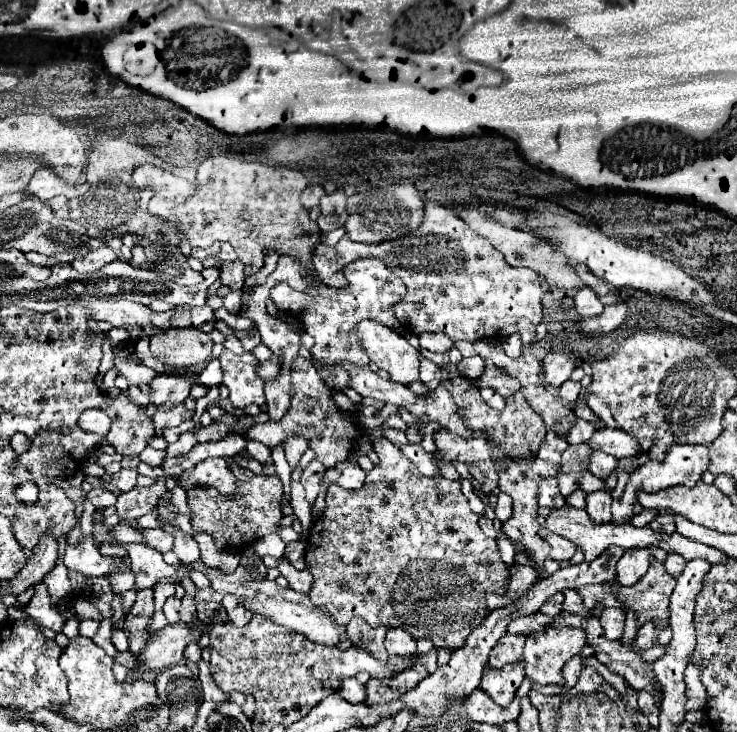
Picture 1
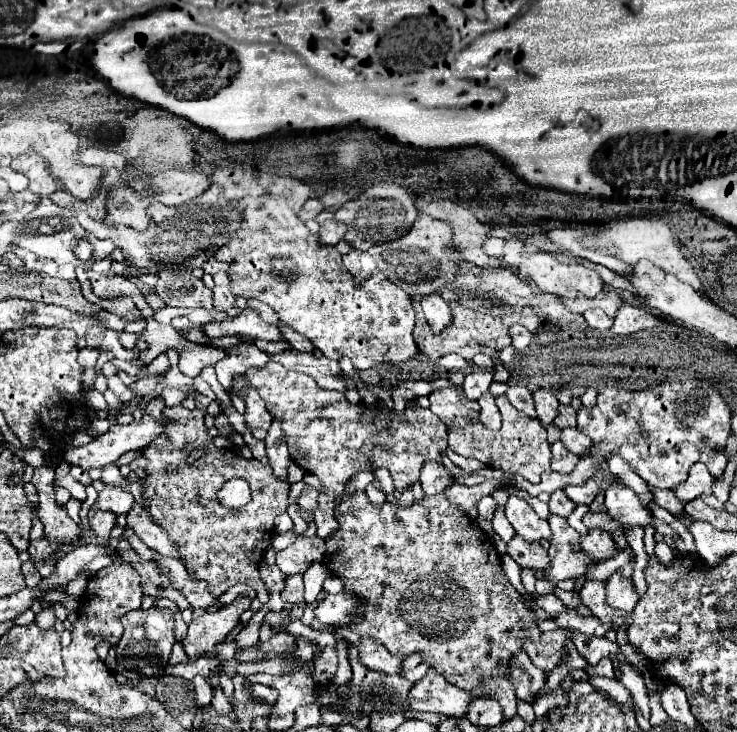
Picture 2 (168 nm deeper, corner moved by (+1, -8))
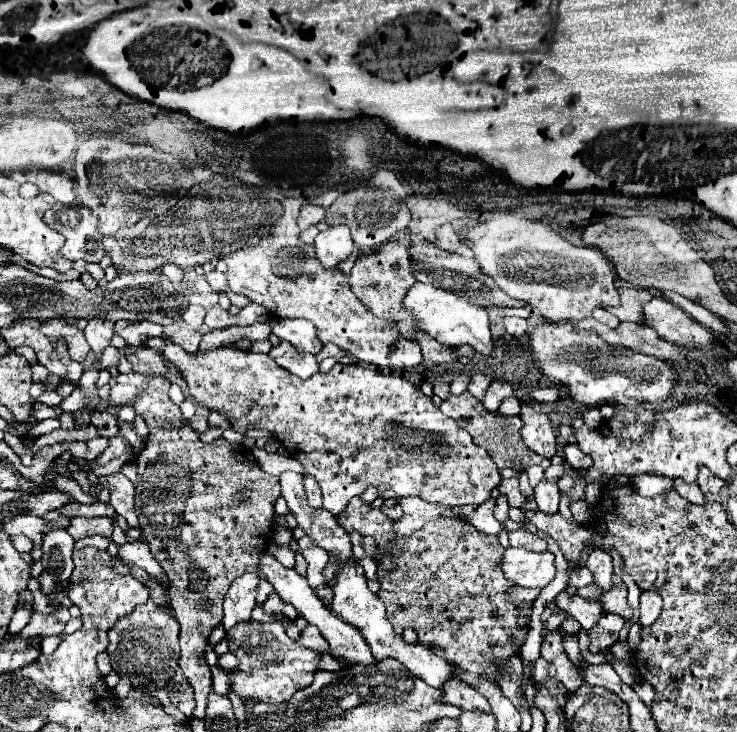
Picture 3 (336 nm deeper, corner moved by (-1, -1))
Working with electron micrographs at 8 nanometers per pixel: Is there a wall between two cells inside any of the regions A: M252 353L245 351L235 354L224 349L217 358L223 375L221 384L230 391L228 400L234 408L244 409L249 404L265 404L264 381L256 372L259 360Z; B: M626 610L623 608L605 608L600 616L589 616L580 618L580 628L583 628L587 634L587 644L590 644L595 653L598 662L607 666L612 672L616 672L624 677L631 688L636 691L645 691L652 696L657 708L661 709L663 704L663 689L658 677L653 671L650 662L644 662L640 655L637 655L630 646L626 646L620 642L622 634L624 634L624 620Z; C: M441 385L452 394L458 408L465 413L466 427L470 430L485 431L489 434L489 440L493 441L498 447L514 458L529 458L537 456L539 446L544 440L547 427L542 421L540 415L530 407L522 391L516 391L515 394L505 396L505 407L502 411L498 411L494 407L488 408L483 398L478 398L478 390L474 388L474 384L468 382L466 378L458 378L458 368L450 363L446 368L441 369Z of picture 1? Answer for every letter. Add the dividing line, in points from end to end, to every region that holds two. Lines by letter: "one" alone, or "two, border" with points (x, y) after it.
A: one
B: two, border (598, 617), (597, 619), (603, 629), (603, 634), (608, 639), (619, 640)
C: one

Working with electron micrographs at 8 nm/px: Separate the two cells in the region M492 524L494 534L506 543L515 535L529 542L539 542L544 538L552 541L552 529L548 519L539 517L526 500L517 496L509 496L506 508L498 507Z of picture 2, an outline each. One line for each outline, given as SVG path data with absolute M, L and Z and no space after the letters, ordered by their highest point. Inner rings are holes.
M509 496L504 511L507 520L519 537L529 542L539 542L544 538L552 541L552 529L549 527L548 519L539 517L523 498Z
M498 507L492 518L492 524L494 534L497 534L503 542L509 543L515 537L515 530L507 520L504 508Z

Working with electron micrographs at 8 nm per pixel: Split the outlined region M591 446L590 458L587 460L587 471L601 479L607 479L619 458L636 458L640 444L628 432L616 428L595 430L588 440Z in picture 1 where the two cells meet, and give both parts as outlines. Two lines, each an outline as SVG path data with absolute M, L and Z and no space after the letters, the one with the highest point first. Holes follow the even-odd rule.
M604 428L595 430L594 434L588 440L591 448L596 448L610 454L615 459L619 458L636 458L636 453L640 444L628 432L616 428Z
M591 448L590 458L587 460L587 471L592 472L601 479L607 479L608 475L613 472L617 459L602 450Z

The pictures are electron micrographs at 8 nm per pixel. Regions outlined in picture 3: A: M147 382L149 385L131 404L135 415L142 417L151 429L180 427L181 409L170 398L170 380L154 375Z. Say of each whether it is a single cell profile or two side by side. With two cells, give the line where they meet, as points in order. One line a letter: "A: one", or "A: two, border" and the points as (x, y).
A: one

